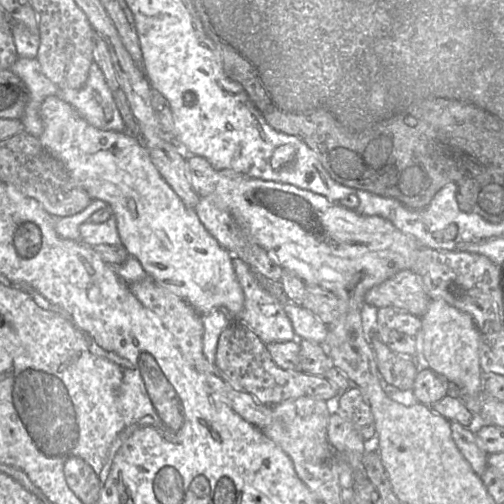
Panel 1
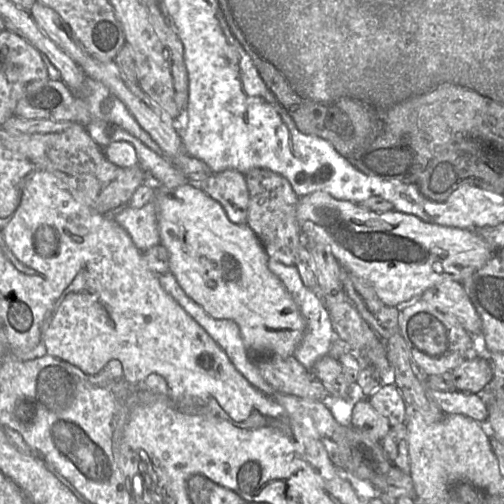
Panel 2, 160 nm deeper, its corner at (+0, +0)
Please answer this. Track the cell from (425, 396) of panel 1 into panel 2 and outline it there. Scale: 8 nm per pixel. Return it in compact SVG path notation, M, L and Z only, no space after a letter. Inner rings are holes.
M481 356L468 358L451 372L460 392L481 393L494 376L490 360Z

